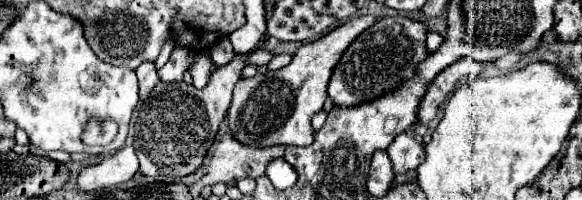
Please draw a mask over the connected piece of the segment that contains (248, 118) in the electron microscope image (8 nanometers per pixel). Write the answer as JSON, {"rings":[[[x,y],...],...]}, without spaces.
{"rings":[[[358,16],[338,26],[330,34],[322,36],[312,44],[304,44],[294,54],[292,62],[276,72],[266,72],[266,76],[256,74],[254,78],[244,78],[236,84],[232,104],[228,110],[228,130],[252,148],[268,148],[276,144],[284,146],[310,146],[314,142],[312,116],[322,110],[328,94],[328,80],[334,66],[338,64],[342,52],[348,44],[376,22],[374,16]]]}

